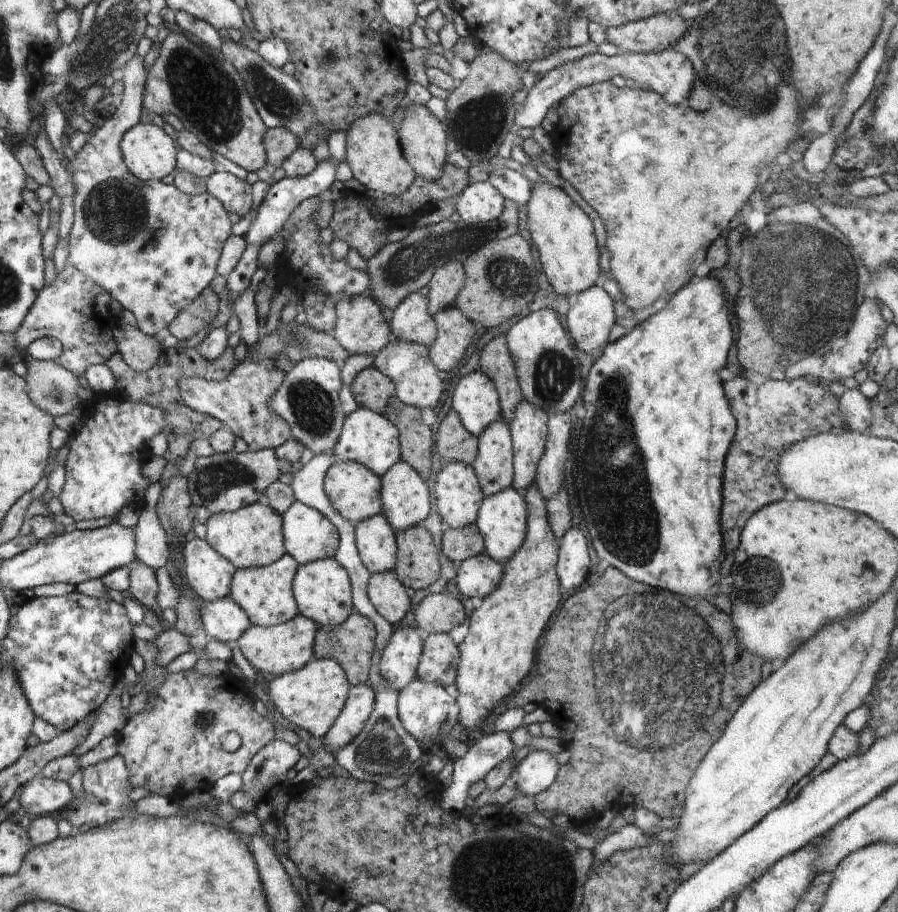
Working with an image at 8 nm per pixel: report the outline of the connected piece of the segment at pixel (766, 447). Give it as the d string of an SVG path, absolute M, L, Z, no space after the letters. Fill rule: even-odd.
M747 374L728 380L724 392L737 426L726 455L722 479L720 534L728 555L738 548L742 528L750 516L764 506L789 497L789 491L778 478L778 462L788 446L825 432L844 434L850 428L838 408L839 397L824 382L810 382L805 377L790 380L780 375L757 386Z

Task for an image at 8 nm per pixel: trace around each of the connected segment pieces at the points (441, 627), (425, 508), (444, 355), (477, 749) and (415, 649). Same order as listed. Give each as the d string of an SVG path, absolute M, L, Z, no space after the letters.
M446 592L428 594L414 612L417 626L429 634L451 632L466 619L460 601Z
M402 460L395 462L390 470L381 476L381 501L382 514L386 517L388 524L397 531L412 526L422 525L423 520L430 514L430 492L426 482L407 462Z
M456 306L433 314L433 319L437 335L429 347L429 356L442 374L450 372L462 360L466 348L474 340L476 324L470 322Z
M496 731L477 740L464 756L458 757L456 761L453 761L453 772L446 780L446 786L440 799L440 806L448 812L464 810L470 787L475 785L476 782L484 780L488 772L492 768L496 768L500 762L504 762L506 758L510 758L512 752L516 752L516 748L512 744L512 740L510 740L510 733L506 731Z
M395 628L390 642L380 658L380 676L394 687L396 692L408 686L416 678L417 666L423 651L423 641L415 628Z

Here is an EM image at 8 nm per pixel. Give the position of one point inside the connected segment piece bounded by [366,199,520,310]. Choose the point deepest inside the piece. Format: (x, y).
(400, 268)

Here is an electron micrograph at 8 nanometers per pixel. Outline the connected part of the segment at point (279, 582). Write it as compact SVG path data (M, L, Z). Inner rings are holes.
M288 553L268 566L235 569L230 595L246 612L252 625L269 627L282 624L292 620L299 613L292 590L293 578L297 570L296 560Z

